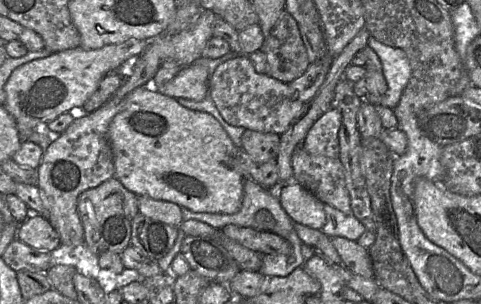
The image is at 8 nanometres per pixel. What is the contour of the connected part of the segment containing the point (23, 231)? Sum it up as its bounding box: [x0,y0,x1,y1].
[17,214,61,253]

